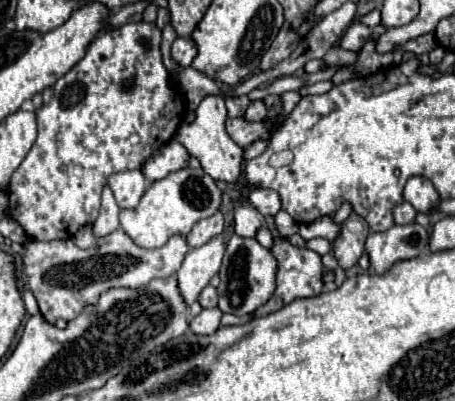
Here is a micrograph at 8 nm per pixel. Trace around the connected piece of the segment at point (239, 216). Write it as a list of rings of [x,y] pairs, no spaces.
[[[238,196],[234,208],[234,232],[242,238],[254,238],[256,232],[264,226],[264,216],[246,202],[246,196]]]

